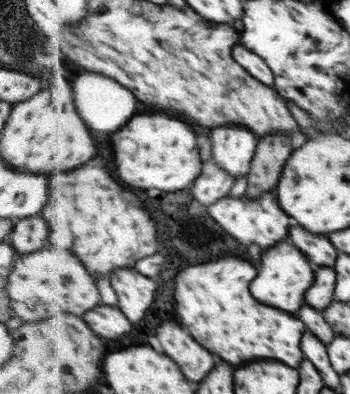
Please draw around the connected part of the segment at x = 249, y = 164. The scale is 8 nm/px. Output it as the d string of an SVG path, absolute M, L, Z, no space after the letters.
M226 125L212 131L213 158L230 174L240 178L253 170L261 139L244 125Z

